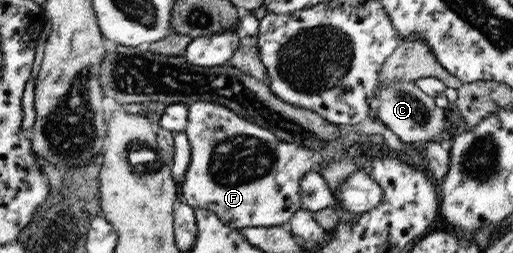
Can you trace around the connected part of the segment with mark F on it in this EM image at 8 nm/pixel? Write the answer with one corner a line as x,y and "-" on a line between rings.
196,101
195,103
188,106
188,120
186,125
186,131
188,140
191,144
191,155
190,155
190,164
188,165
186,174
182,179
181,184
181,195
183,202
194,209
205,208
213,213
217,214
217,217
229,227
237,228
241,231
244,227
271,227
275,225
288,225
292,215
301,210
301,192
300,192
300,181
303,175
308,171
316,171
320,173
320,169
327,163
332,162
333,160
343,160
341,153
344,149
342,146
342,141
340,139
334,139
330,141
324,149
309,149
307,147
302,147
302,145
297,145
296,143
286,143
281,141
276,135
273,135
273,132
270,132
268,129
261,127
255,123
247,121
245,118
239,117
236,113
233,113
230,109
223,105
217,103

